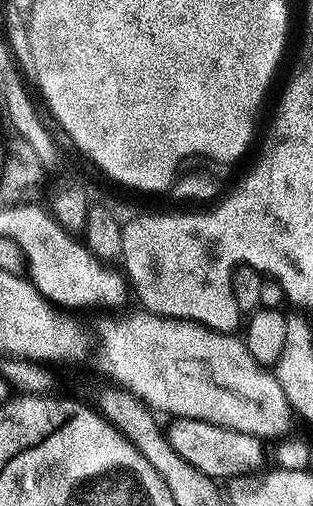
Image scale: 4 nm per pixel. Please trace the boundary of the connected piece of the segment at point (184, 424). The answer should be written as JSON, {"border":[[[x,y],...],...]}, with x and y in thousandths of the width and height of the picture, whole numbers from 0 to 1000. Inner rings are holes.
{"border":[[[556,826],[546,836],[546,842],[534,840],[524,850],[546,885],[613,925],[652,933],[652,941],[687,949],[732,949],[821,931],[840,919],[834,917],[840,868],[780,854],[754,854],[741,846],[703,846],[652,830]]]}

